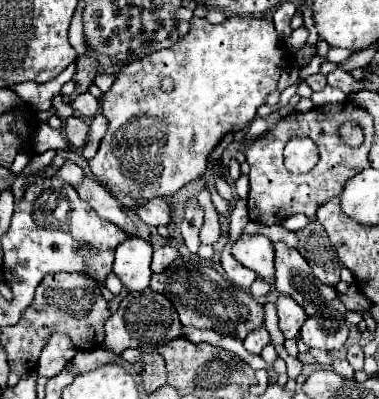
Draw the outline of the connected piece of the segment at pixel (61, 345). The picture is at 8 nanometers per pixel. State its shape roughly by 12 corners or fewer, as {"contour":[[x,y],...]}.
{"contour":[[52,334],[36,372],[52,378],[78,348],[68,336]]}

